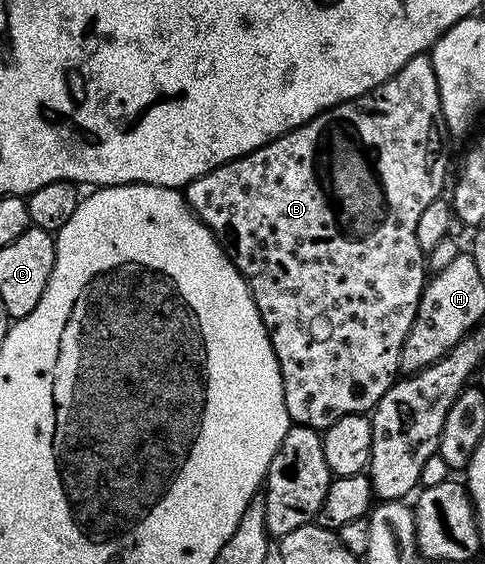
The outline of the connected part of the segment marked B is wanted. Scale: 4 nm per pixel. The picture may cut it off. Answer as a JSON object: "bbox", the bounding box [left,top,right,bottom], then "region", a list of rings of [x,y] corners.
{"bbox":[185,53,449,432],"region":[[[426,53],[415,54],[393,77],[374,86],[369,92],[321,111],[313,120],[266,142],[245,156],[213,168],[185,187],[187,205],[210,228],[215,239],[227,251],[231,263],[247,280],[247,287],[257,304],[257,312],[265,324],[273,352],[277,356],[283,381],[285,412],[289,412],[294,425],[308,426],[322,432],[341,420],[341,416],[367,414],[375,409],[381,396],[385,396],[385,392],[396,382],[400,373],[401,348],[417,316],[417,304],[425,285],[425,251],[417,244],[417,219],[429,204],[433,204],[435,198],[444,193],[447,141],[449,138],[443,125],[441,96],[437,92],[437,76],[433,76],[433,64]]]}

